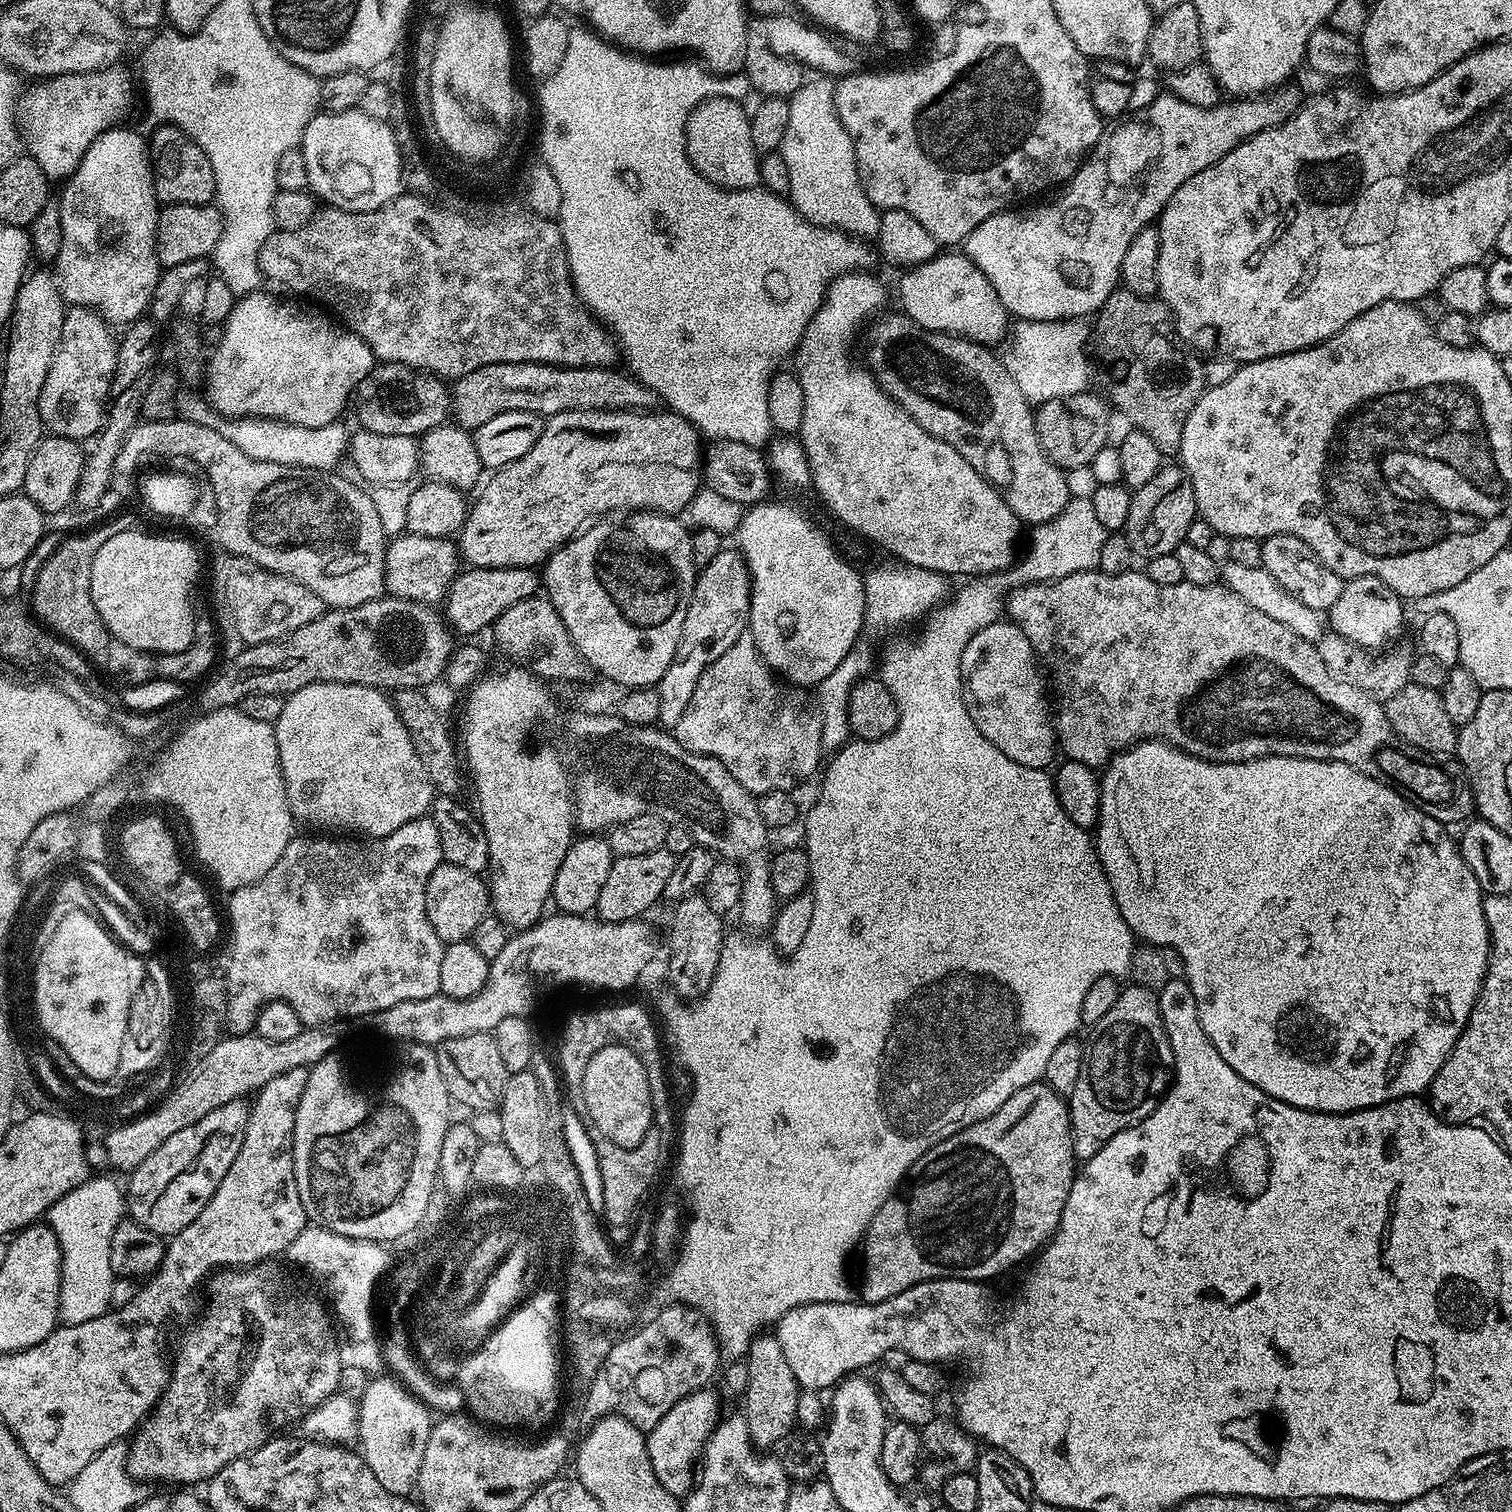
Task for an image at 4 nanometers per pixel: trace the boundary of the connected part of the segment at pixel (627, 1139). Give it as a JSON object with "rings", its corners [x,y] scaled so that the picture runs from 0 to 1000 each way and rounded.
{"rings":[[[404,690],[392,696],[390,702],[388,703],[388,710],[382,716],[385,721],[385,726],[388,734],[390,734],[390,739],[403,755],[406,755],[412,759],[423,759],[425,753],[433,745],[433,736],[431,735],[431,724],[427,713],[427,708],[425,702],[414,692]]]}

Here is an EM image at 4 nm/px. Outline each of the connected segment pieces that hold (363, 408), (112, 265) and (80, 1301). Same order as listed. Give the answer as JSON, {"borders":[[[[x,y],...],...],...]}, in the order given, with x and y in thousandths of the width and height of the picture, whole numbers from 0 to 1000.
{"borders":[[[[251,239],[247,243],[245,247],[244,247],[244,249],[243,249],[242,251],[241,251],[241,252],[238,254],[237,259],[234,262],[234,270],[235,267],[235,272],[238,274],[238,276],[237,276],[237,280],[240,285],[247,286],[247,287],[263,287],[264,288],[274,288],[277,290],[280,288],[280,286],[284,286],[285,283],[288,283],[297,277],[299,271],[299,260],[297,255],[294,253],[293,251],[289,250],[282,246],[278,246],[274,243],[270,243],[268,241]]],[[[77,83],[72,87],[69,87],[61,95],[60,99],[58,100],[56,106],[53,108],[53,110],[48,114],[46,120],[42,122],[42,124],[43,124],[42,128],[40,128],[40,133],[38,133],[40,144],[42,146],[42,159],[41,165],[36,173],[36,177],[38,177],[36,177],[36,179],[38,181],[40,194],[46,202],[65,205],[66,208],[75,215],[81,214],[80,216],[85,216],[88,212],[93,211],[99,206],[101,195],[104,189],[107,179],[106,170],[103,168],[103,150],[104,149],[107,136],[103,131],[103,120],[101,115],[99,95],[96,91],[95,93],[91,88],[87,87],[85,83]]],[[[66,778],[60,779],[54,784],[52,784],[46,790],[38,792],[36,798],[30,802],[30,809],[37,817],[40,825],[40,873],[42,876],[60,874],[60,872],[65,872],[72,867],[73,853],[75,846],[73,837],[73,819],[75,819],[75,813],[79,811],[83,802],[83,791],[74,780]]]]}

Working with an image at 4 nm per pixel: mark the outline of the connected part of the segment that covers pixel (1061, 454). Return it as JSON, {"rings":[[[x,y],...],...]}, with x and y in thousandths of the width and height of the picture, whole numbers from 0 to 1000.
{"rings":[[[718,258],[710,261],[705,261],[704,263],[694,263],[685,271],[684,276],[685,278],[687,292],[689,295],[689,298],[691,300],[693,301],[700,309],[704,311],[720,309],[724,303],[724,300],[726,300],[726,298],[729,298],[733,293],[733,272],[734,273],[734,267],[729,261],[728,262],[724,262],[722,258]]]}

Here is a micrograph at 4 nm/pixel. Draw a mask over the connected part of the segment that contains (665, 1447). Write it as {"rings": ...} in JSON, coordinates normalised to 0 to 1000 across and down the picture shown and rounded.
{"rings":[[[466,917],[452,923],[448,929],[443,930],[443,933],[440,933],[438,940],[435,940],[435,943],[427,948],[430,970],[433,970],[435,980],[438,980],[438,983],[440,983],[440,985],[448,991],[452,991],[458,986],[459,972],[466,962],[466,957],[470,948],[478,938],[476,923],[470,921],[471,919]]]}

